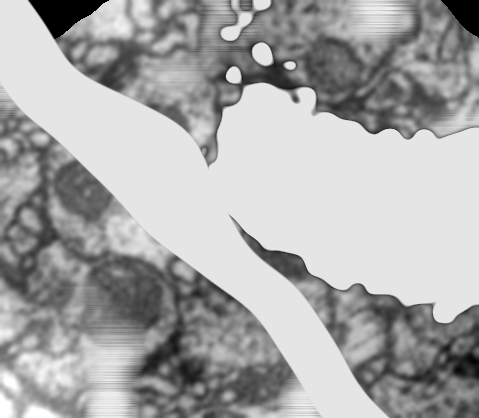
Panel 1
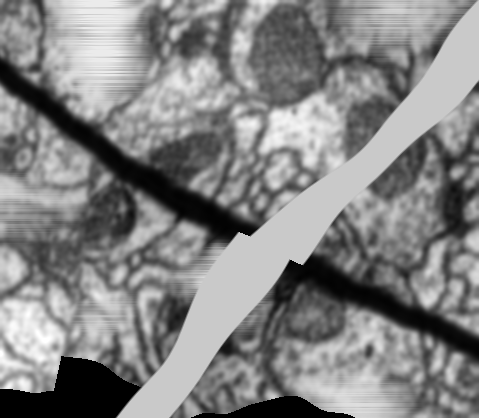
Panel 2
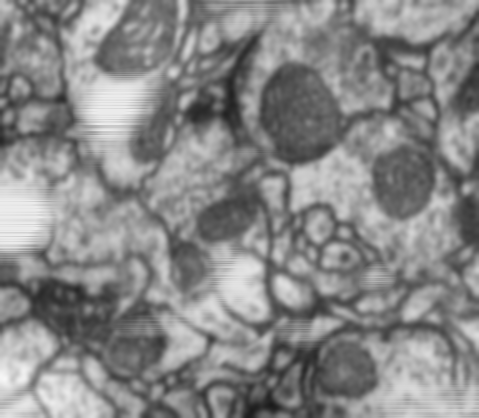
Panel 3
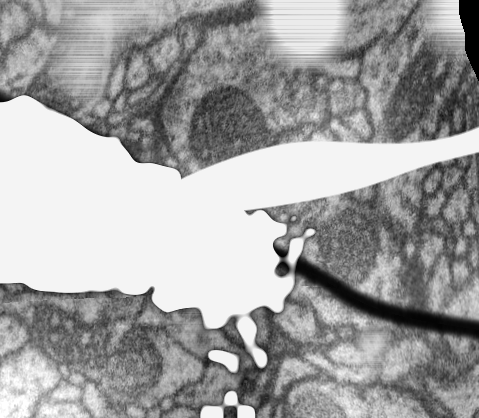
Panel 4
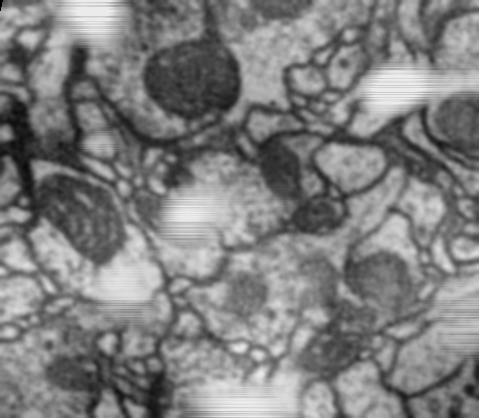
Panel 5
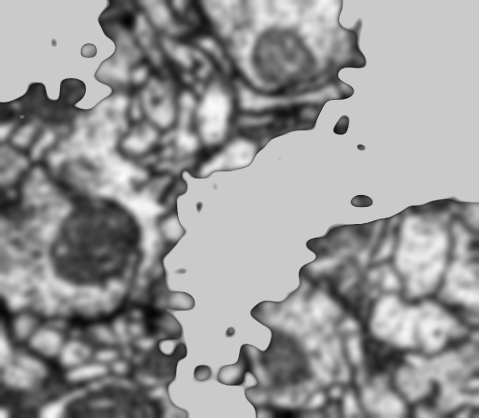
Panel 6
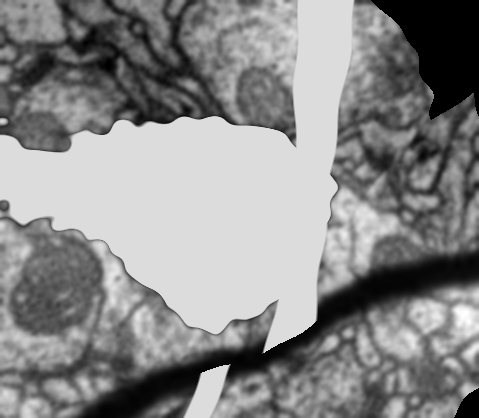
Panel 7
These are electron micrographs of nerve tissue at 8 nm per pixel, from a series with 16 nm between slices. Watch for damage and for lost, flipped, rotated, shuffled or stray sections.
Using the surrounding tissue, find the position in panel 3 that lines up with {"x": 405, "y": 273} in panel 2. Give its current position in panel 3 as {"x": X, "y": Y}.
{"x": 457, "y": 270}

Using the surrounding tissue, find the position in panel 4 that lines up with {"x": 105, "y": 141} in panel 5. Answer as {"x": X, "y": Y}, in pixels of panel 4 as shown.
{"x": 145, "y": 74}

